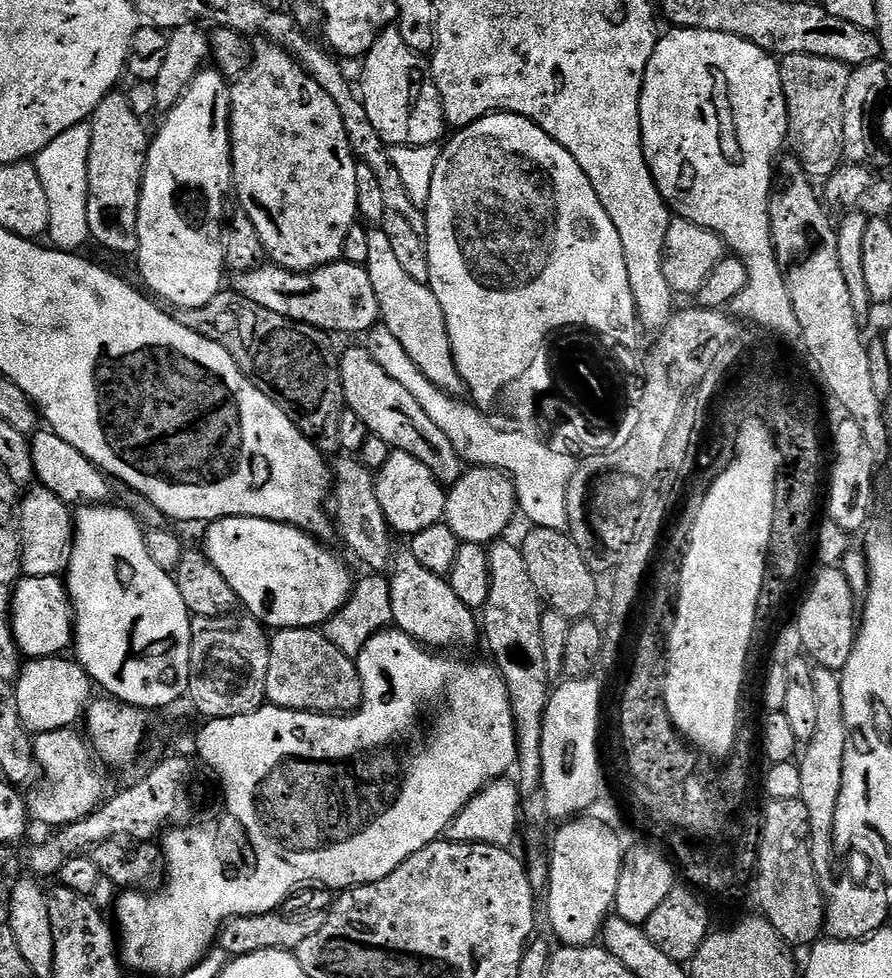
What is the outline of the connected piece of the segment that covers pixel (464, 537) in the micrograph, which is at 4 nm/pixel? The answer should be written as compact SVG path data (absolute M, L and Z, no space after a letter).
M472 466L447 489L443 523L448 524L463 543L488 546L507 533L504 531L517 512L516 488L511 480L497 468Z

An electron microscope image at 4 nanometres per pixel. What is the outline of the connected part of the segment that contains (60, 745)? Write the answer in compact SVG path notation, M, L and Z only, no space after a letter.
M59 728L39 733L32 742L32 753L36 755L36 766L39 775L44 775L44 781L32 797L27 797L28 815L35 823L37 820L40 824L49 824L52 830L86 818L100 807L106 796L101 765L91 743L81 733L80 736L72 728Z

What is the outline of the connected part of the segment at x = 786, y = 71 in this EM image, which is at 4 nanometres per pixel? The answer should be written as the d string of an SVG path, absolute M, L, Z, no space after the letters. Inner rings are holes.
M794 54L785 56L779 61L782 90L786 94L788 107L788 140L790 148L796 151L799 167L808 173L809 177L827 178L841 167L844 160L844 99L846 98L846 82L848 81L849 65L818 58L810 54Z

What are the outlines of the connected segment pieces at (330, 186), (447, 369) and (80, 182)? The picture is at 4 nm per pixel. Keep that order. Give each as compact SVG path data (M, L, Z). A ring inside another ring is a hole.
M267 42L257 43L252 53L252 62L248 65L243 76L235 81L228 90L228 137L232 142L232 187L234 196L240 199L239 211L254 226L258 238L262 238L264 255L271 263L279 268L285 268L290 272L309 272L315 268L321 268L327 264L334 264L344 255L346 246L346 234L358 223L358 174L356 165L358 163L356 155L352 152L350 142L346 138L346 126L342 118L342 110L338 110L338 102L306 74L306 70L299 62L277 44Z
M372 230L368 234L366 262L364 269L370 274L370 282L374 286L374 295L378 298L378 310L383 327L398 338L398 343L406 354L410 354L410 362L434 382L443 392L460 394L465 391L464 379L456 369L456 359L448 341L446 322L442 314L442 306L438 306L438 298L433 294L428 284L419 284L406 274L398 258L394 254L390 238L382 230Z
M85 122L78 126L70 126L70 130L62 130L46 150L42 150L34 158L38 178L42 178L42 190L46 190L46 202L50 206L50 222L46 233L51 247L75 253L84 243L90 240L90 222L88 221L88 163L90 162L90 130L91 123Z

